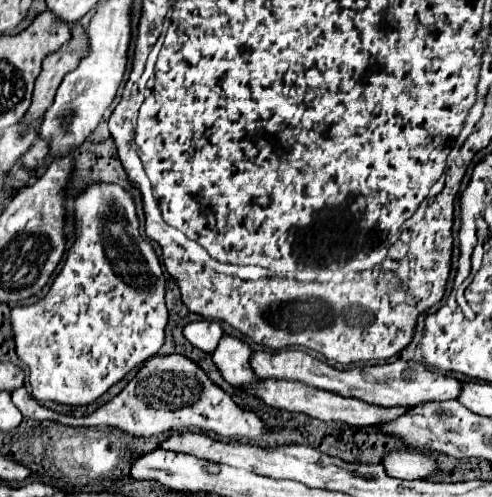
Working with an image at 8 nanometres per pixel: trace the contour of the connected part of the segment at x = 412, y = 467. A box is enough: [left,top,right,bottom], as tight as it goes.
[382,450,438,480]

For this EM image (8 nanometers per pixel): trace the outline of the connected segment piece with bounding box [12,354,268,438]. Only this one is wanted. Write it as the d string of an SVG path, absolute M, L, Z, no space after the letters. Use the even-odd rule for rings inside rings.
M170 354L170 356L152 356L142 364L142 368L136 372L136 376L126 384L126 388L114 396L104 406L96 408L88 416L74 418L68 414L58 414L50 408L40 406L26 388L16 388L12 392L12 400L16 408L26 416L34 420L56 420L70 426L116 426L128 434L138 436L152 436L152 434L164 434L168 430L182 430L186 426L198 426L202 432L214 432L218 436L230 436L236 434L240 438L256 438L264 434L268 428L254 412L238 408L232 398L214 386L206 372L192 360L188 360L182 354Z

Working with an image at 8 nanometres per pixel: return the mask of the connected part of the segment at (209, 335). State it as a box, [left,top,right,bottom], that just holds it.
[182,320,224,352]

